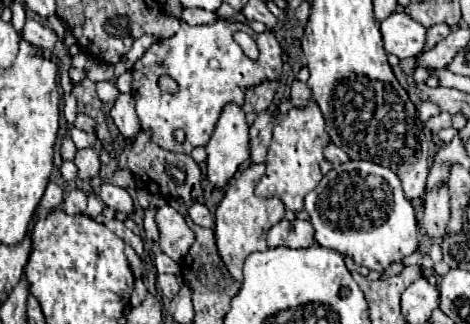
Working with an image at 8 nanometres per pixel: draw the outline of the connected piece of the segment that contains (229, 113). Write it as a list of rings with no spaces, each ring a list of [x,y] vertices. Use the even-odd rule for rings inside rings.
[[[228,103],[206,145],[206,177],[214,187],[224,187],[238,167],[248,161],[248,123],[240,105]]]

